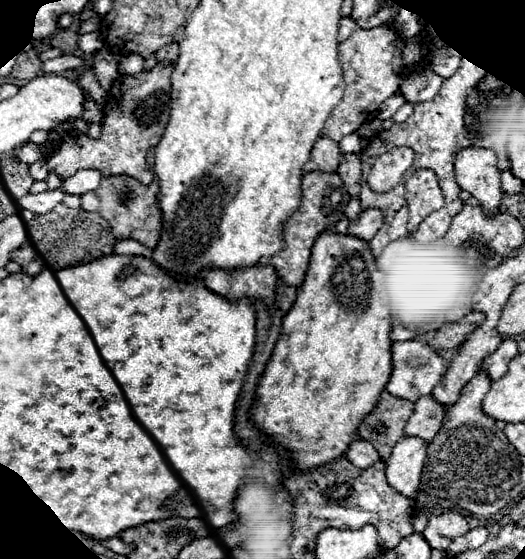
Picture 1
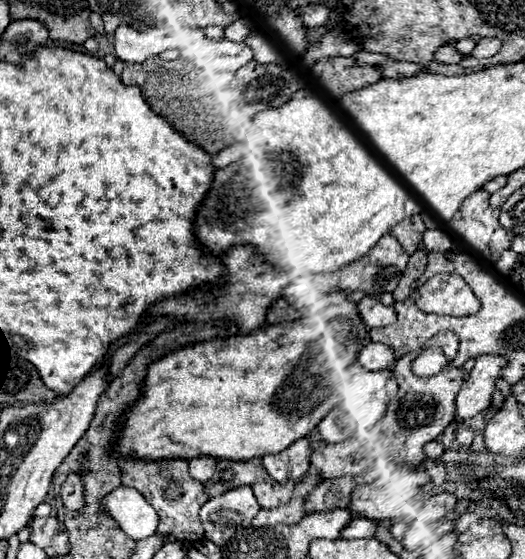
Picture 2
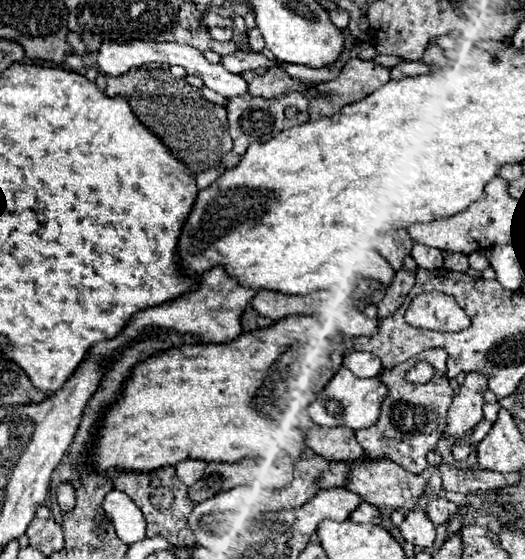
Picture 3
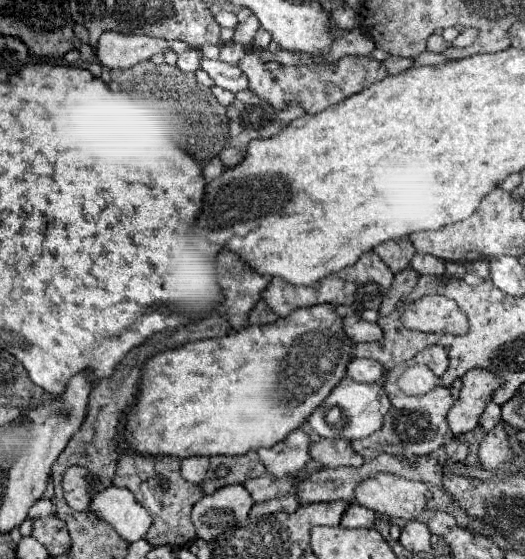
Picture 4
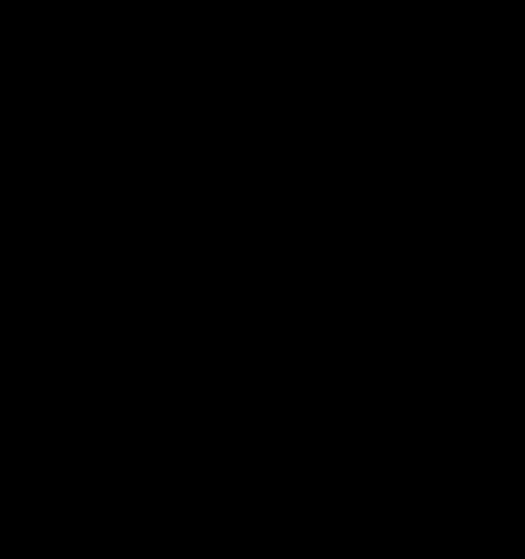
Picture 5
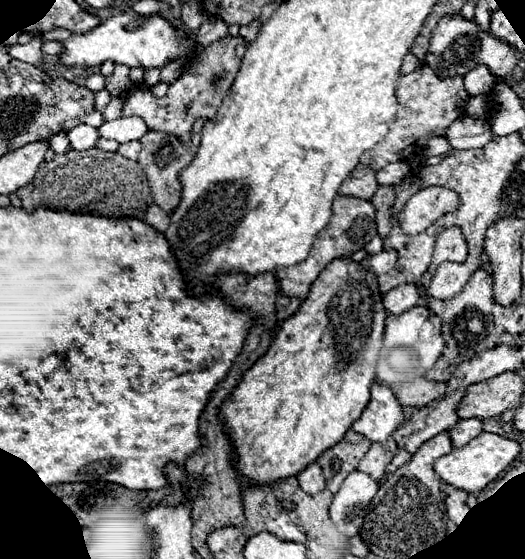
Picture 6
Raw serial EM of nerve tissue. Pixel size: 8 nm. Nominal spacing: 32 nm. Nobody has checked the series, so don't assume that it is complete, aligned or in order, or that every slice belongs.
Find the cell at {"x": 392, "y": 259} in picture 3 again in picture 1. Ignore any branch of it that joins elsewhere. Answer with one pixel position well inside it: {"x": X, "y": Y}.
{"x": 327, "y": 154}

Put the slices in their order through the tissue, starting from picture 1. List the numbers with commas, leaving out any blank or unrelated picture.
1, 6, 4, 2, 3

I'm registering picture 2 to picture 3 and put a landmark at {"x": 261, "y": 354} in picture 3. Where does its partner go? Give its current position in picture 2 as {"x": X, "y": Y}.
{"x": 283, "y": 348}

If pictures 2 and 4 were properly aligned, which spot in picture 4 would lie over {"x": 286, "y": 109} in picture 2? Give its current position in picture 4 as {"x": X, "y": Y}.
{"x": 275, "y": 140}

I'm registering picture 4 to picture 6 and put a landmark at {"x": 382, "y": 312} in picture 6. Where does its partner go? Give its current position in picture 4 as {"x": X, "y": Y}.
{"x": 344, "y": 372}

